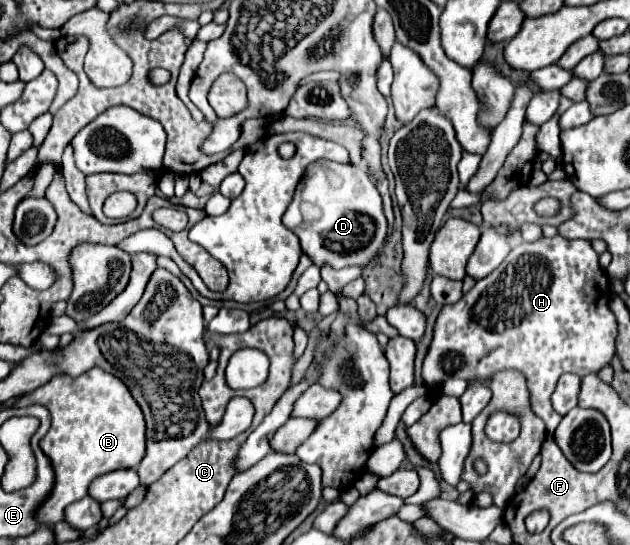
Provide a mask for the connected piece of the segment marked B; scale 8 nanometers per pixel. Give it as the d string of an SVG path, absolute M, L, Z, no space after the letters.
M90 368L78 378L56 374L50 382L26 394L16 406L40 404L48 408L52 426L40 440L42 452L50 458L54 486L46 500L36 508L36 522L52 528L64 520L68 504L84 498L92 480L118 468L134 468L144 458L144 416L130 390L116 376L102 368Z

